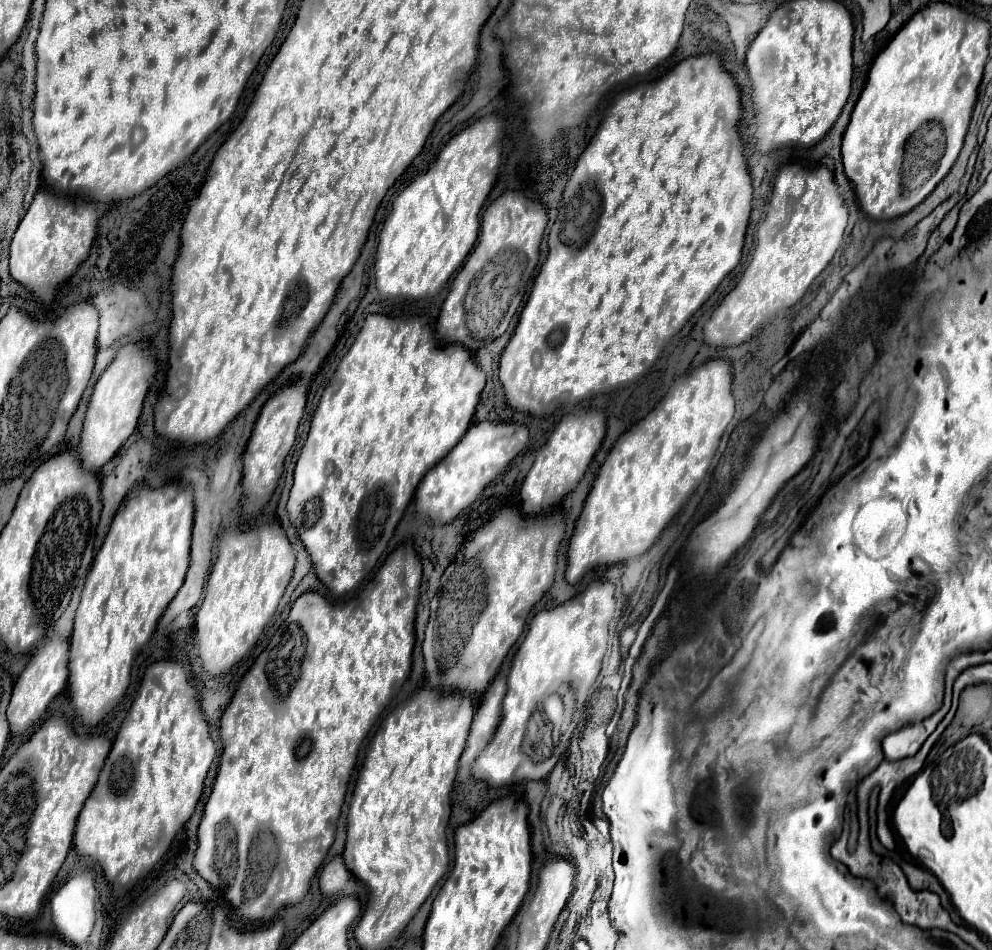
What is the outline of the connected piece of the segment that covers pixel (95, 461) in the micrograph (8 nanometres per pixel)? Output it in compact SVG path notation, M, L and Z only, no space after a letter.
M147 341L123 345L117 351L111 365L103 371L103 375L95 383L79 443L79 457L87 471L99 471L135 431L145 395L153 385L155 371L157 371L155 357L151 355Z

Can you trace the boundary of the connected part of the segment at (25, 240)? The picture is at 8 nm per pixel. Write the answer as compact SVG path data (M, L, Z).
M37 191L31 207L21 219L9 249L11 277L37 293L43 301L51 301L59 283L69 279L75 269L89 257L97 231L97 209L87 199L63 199L49 191Z

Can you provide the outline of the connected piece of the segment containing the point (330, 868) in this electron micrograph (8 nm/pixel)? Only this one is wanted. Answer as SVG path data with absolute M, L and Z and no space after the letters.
M337 855L321 869L319 887L321 887L321 891L325 895L333 897L333 895L339 895L345 889L347 879L349 879L349 871L347 871L347 867L343 863L343 857Z

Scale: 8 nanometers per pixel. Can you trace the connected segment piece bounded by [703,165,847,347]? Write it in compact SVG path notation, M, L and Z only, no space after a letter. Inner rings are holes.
M801 165L784 166L775 179L771 195L767 217L757 231L757 247L749 267L703 327L709 345L741 345L753 337L765 319L781 309L793 307L813 279L827 267L843 241L847 207L825 165L811 171Z

